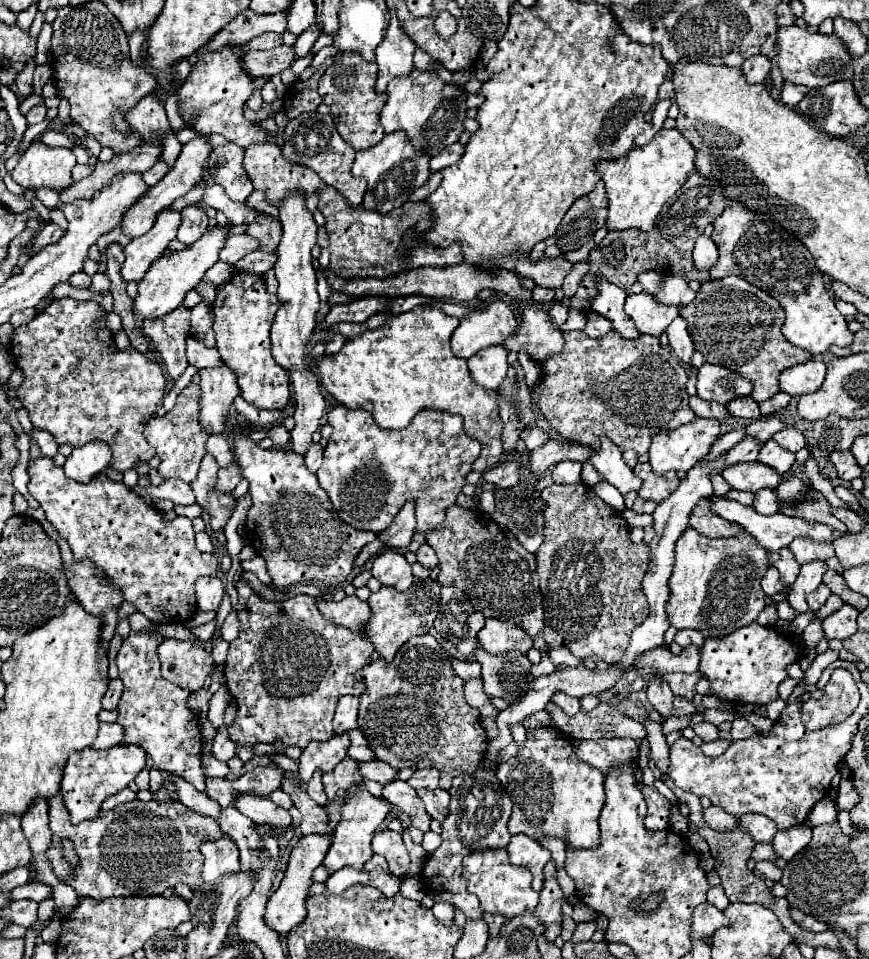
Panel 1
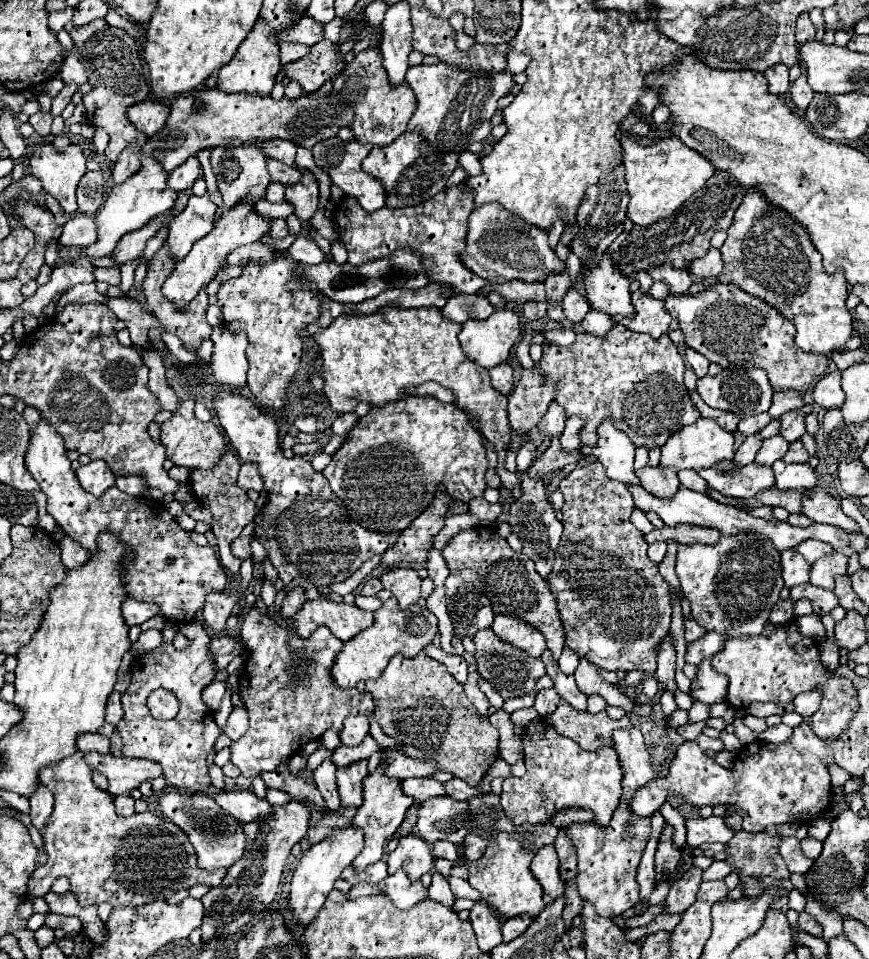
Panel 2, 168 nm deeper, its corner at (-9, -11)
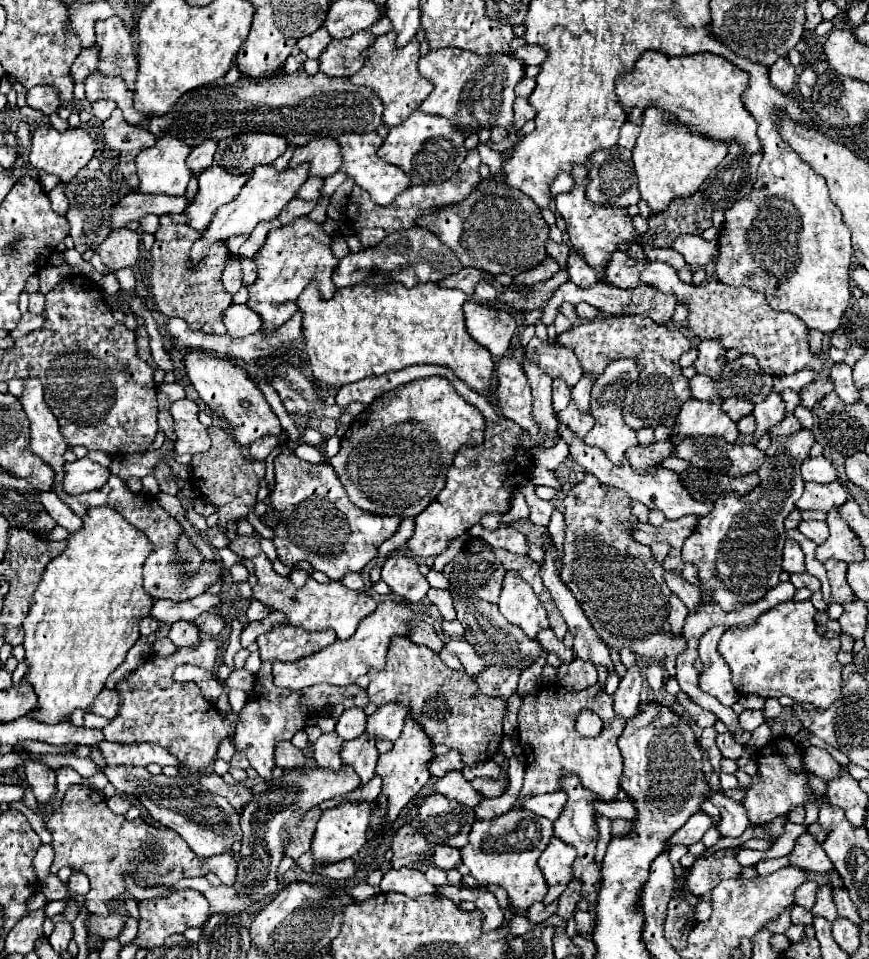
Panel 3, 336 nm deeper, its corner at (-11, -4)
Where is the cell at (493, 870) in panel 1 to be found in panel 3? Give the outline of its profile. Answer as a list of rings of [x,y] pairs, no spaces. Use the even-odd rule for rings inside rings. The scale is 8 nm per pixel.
[[[511,809],[505,815],[479,821],[469,833],[469,843],[461,849],[463,863],[469,867],[469,873],[479,883],[493,883],[507,891],[509,901],[517,909],[527,909],[531,903],[543,901],[547,893],[547,883],[543,879],[541,869],[537,867],[537,859],[553,837],[553,823],[533,815],[527,809]]]

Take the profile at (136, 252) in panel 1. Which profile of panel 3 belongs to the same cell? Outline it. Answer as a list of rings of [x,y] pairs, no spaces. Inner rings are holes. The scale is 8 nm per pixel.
[[[211,165],[209,169],[205,169],[199,175],[199,191],[195,199],[183,211],[183,215],[187,217],[187,225],[197,231],[207,229],[217,207],[225,205],[227,201],[233,201],[239,195],[245,181],[247,175],[243,177],[229,175],[219,165]]]

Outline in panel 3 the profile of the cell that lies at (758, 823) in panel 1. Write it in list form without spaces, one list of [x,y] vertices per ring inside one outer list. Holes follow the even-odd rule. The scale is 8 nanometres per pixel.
[[[803,833],[797,837],[795,847],[789,855],[789,865],[799,867],[801,871],[831,871],[833,863],[825,855],[821,843],[817,843],[809,833]]]

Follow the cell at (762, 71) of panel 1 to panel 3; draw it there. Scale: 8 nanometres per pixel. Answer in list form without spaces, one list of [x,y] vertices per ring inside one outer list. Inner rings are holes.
[[[787,57],[777,59],[769,67],[769,79],[775,89],[779,89],[781,93],[789,93],[795,85],[795,67],[789,63]]]

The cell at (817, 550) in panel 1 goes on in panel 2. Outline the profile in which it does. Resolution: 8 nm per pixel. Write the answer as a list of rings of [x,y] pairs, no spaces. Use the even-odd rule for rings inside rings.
[[[805,540],[805,542],[801,542],[795,550],[797,550],[799,554],[803,554],[803,558],[805,558],[809,564],[813,564],[815,560],[819,560],[819,558],[823,558],[823,556],[833,554],[833,548],[829,548],[829,544],[819,542],[819,540]]]

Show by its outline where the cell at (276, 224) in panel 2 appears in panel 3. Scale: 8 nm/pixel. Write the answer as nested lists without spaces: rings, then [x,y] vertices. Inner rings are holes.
[[[291,199],[285,207],[283,207],[283,211],[279,213],[279,221],[281,221],[281,225],[287,225],[287,223],[291,223],[293,219],[297,219],[297,217],[301,217],[301,215],[307,215],[309,211],[313,211],[313,207],[315,207],[315,203],[311,201],[311,203],[305,203],[305,201],[299,201],[299,199]]]

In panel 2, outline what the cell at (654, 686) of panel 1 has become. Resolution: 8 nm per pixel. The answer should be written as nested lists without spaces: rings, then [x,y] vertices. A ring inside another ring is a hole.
[[[665,636],[665,644],[661,644],[661,652],[659,652],[659,668],[655,672],[659,684],[669,690],[675,692],[677,684],[675,684],[675,644],[673,644],[673,636]]]

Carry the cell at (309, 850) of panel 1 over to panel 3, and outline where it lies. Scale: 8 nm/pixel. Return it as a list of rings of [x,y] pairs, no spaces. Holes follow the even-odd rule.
[[[341,803],[339,807],[323,811],[317,831],[311,843],[311,855],[315,865],[329,865],[343,859],[349,859],[361,851],[361,847],[367,843],[367,829],[369,829],[369,817],[371,817],[371,803]]]

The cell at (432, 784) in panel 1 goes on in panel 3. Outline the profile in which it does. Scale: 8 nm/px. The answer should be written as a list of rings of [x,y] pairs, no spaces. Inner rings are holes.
[[[489,777],[473,779],[471,785],[473,785],[477,791],[481,791],[485,799],[489,799],[489,797],[497,797],[497,795],[501,795],[501,793],[505,791],[503,781],[499,781],[499,779],[489,779]]]

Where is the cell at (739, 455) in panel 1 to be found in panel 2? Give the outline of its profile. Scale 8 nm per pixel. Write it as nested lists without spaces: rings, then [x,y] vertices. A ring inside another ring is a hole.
[[[777,434],[777,436],[765,440],[763,448],[757,452],[755,462],[763,464],[763,466],[771,466],[775,460],[783,458],[783,454],[787,452],[787,448],[789,448],[789,442],[781,434]]]

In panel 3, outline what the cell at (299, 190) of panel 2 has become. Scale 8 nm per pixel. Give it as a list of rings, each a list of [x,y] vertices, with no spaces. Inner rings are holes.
[[[327,139],[327,141],[311,141],[303,147],[295,147],[289,167],[295,169],[303,163],[309,165],[309,177],[325,179],[335,171],[339,171],[341,167],[339,145],[335,145],[335,139]]]

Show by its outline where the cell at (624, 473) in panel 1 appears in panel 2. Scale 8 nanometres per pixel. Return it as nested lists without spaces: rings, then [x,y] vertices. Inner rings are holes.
[[[603,420],[597,428],[597,444],[595,446],[585,446],[581,444],[583,456],[593,456],[597,458],[607,476],[611,480],[619,480],[623,484],[639,484],[635,472],[633,472],[633,442],[625,432],[617,430],[611,420]]]

